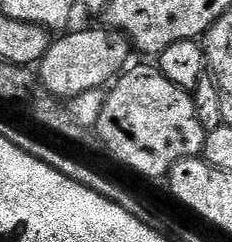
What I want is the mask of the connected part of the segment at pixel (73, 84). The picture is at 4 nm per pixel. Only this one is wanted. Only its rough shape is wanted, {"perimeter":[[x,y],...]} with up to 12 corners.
{"perimeter":[[109,28],[66,31],[36,66],[69,99],[109,86],[132,46]]}

